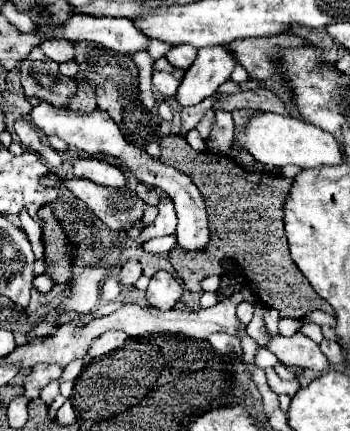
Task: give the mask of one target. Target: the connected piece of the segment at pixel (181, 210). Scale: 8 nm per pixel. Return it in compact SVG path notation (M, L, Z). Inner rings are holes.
M39 101L29 113L29 121L33 125L37 125L37 129L41 133L61 137L69 147L83 149L91 155L101 153L109 159L121 161L127 167L127 173L133 175L139 183L161 187L165 193L169 193L169 197L175 203L175 211L177 211L177 219L179 219L175 233L177 233L179 247L183 247L185 251L205 251L209 247L211 231L209 231L209 221L207 221L207 207L205 207L203 197L199 195L199 189L195 187L195 183L187 175L183 175L181 171L167 167L161 159L151 157L145 149L141 149L133 143L127 143L121 129L113 123L113 119L105 111L95 109L95 111L91 111L91 115L79 115L75 111L55 107L49 101Z

